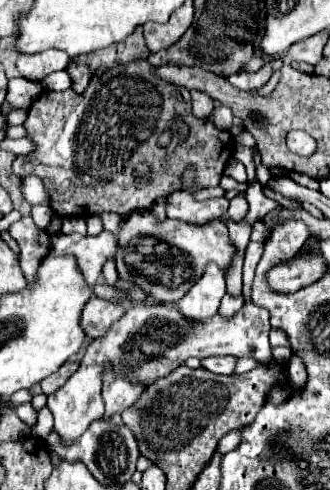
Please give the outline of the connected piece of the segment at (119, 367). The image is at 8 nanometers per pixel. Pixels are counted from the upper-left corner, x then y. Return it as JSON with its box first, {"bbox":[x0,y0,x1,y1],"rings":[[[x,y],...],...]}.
{"bbox":[48,303,274,445],"rings":[[[166,303],[130,307],[122,321],[88,345],[86,355],[80,361],[80,369],[66,381],[66,385],[48,395],[48,409],[54,415],[54,431],[60,435],[62,443],[70,445],[86,431],[90,423],[103,417],[101,387],[106,365],[110,365],[116,375],[126,377],[130,383],[150,387],[154,381],[180,367],[188,357],[202,359],[210,355],[234,355],[270,363],[274,361],[274,355],[268,343],[268,333],[270,313],[254,303],[244,303],[244,307],[230,321],[216,315],[210,319],[210,323],[190,323],[188,319],[182,319],[174,305]]]}

